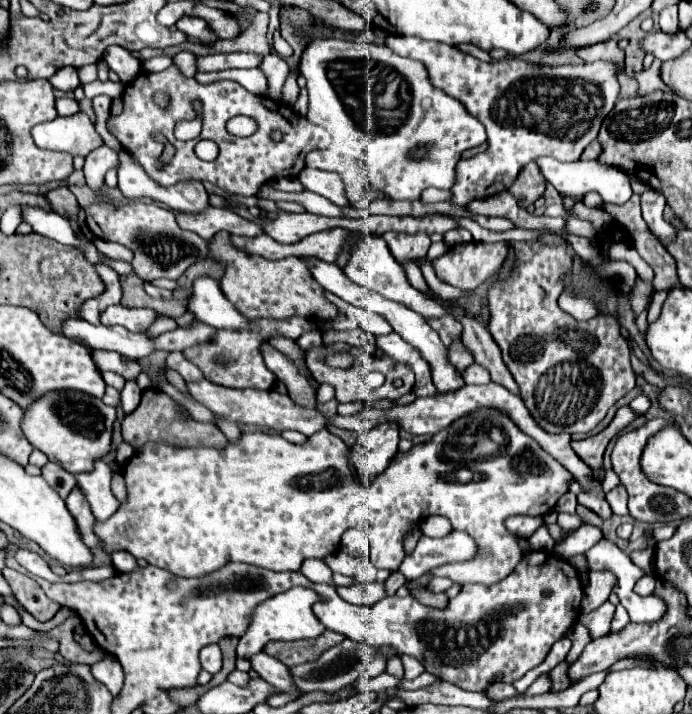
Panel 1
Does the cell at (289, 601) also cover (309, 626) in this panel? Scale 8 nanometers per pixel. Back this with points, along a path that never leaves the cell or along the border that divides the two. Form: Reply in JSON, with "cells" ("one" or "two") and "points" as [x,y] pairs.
{"cells":"one","points":[[295,618]]}

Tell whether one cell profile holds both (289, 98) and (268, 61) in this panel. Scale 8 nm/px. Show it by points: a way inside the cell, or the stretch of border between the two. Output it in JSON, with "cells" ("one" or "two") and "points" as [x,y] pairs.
{"cells":"two","points":[[281,101],[282,90],[284,89],[285,81],[288,79],[288,76],[290,75],[290,72],[292,70]]}

